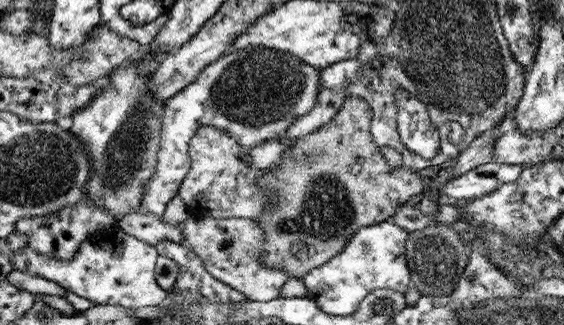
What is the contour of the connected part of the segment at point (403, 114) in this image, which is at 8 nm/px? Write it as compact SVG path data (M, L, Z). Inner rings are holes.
M405 89L394 92L397 106L397 133L405 149L431 160L439 152L439 134L432 123L426 104L408 94Z

